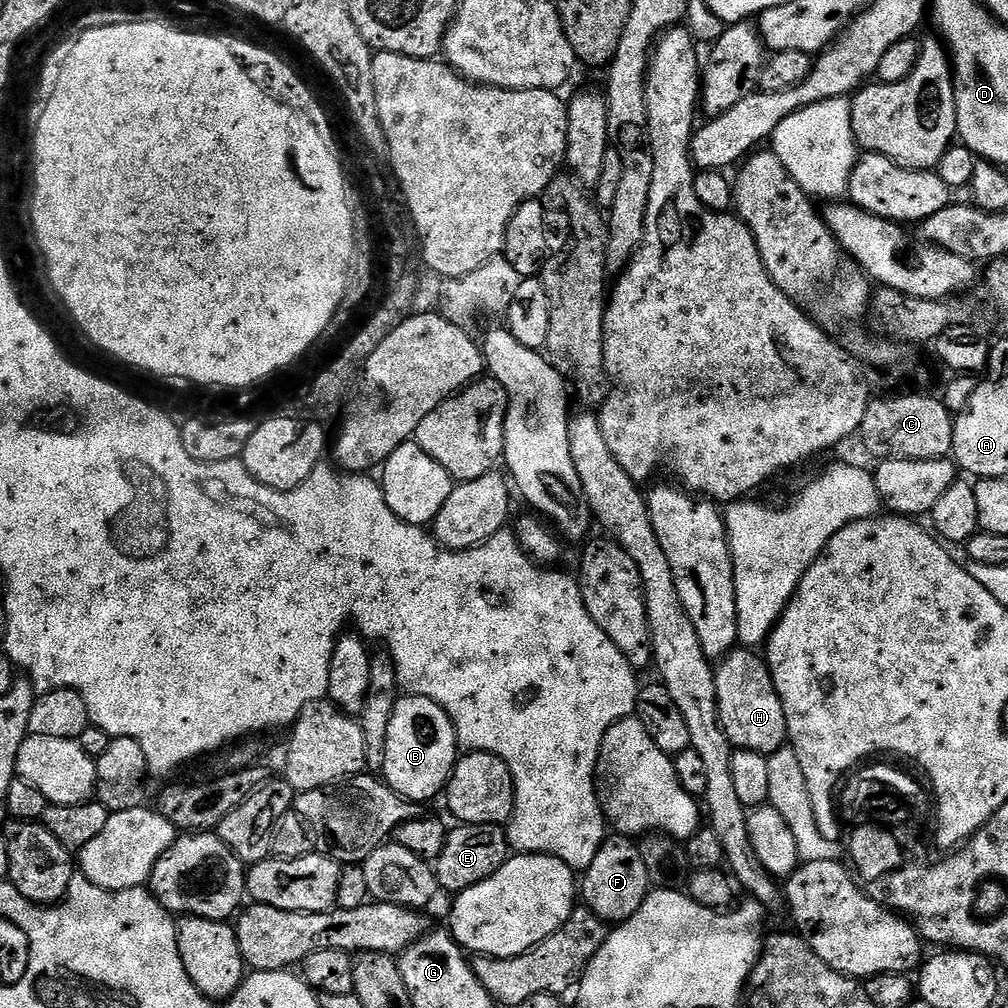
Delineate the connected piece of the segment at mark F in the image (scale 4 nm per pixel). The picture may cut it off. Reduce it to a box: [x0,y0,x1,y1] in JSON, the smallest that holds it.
[582,838,646,922]

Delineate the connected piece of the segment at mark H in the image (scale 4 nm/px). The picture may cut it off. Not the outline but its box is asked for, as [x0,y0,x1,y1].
[715,646,788,757]

